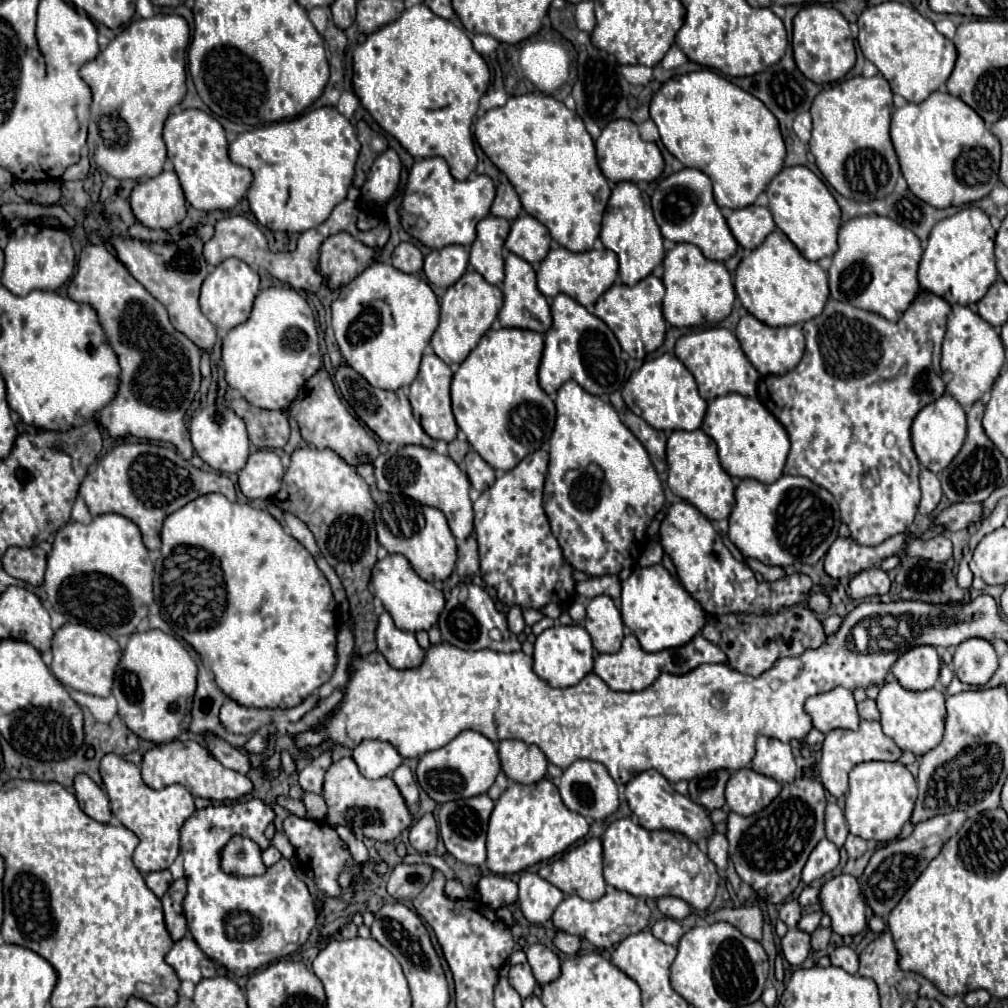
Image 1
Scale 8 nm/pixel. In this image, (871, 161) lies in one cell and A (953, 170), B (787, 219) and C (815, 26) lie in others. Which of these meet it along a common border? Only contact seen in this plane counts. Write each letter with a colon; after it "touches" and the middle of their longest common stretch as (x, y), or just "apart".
A: touches (897, 160)
B: touches (826, 182)
C: touches (834, 82)

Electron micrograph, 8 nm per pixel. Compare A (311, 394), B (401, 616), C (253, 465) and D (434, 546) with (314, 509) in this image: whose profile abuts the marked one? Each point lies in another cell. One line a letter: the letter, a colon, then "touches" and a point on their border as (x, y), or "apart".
A: touches (333, 452)
B: touches (370, 581)
C: touches (281, 481)
D: touches (374, 526)

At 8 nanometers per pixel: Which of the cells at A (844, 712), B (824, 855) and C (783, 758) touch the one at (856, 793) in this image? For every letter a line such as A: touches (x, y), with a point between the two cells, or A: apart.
A: apart
B: apart
C: apart

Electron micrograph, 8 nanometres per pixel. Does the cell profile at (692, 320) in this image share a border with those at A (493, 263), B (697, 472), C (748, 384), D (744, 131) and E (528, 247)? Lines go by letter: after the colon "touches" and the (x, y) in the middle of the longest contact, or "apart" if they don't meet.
A: apart
B: apart
C: touches (706, 326)
D: apart
E: apart

